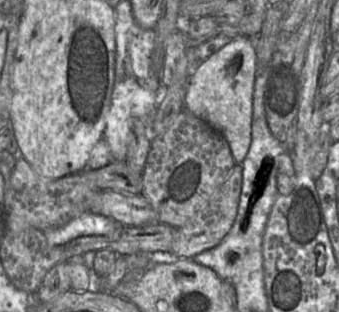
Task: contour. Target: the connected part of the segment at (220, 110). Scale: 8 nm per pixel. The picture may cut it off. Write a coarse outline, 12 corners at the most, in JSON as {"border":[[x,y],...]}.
{"border":[[238,36],[195,65],[184,108],[228,142],[251,145],[259,62]]}

